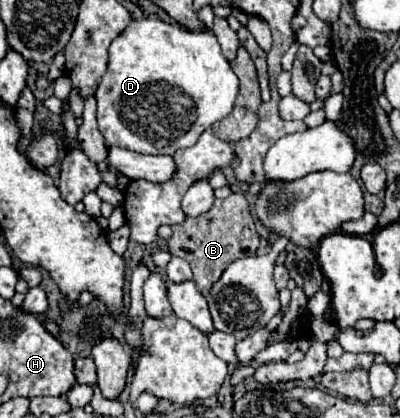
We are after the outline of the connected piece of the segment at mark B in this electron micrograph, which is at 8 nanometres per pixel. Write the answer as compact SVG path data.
M234 192L224 200L216 200L206 214L198 218L186 218L182 224L172 226L172 238L168 240L168 250L172 256L180 256L190 264L196 288L204 296L208 296L208 292L222 276L222 272L234 260L254 256L258 244L260 236L256 232L256 224L250 214L250 204L242 192Z

